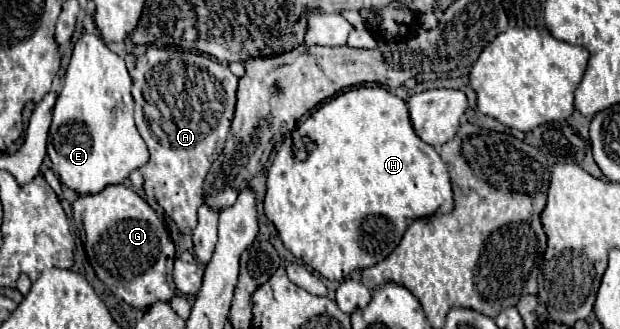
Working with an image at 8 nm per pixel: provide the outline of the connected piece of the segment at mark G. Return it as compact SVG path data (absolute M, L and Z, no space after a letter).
M110 185L96 195L82 195L74 201L72 209L88 261L96 277L116 297L142 311L156 301L170 303L176 295L172 277L176 247L158 211L126 185Z

